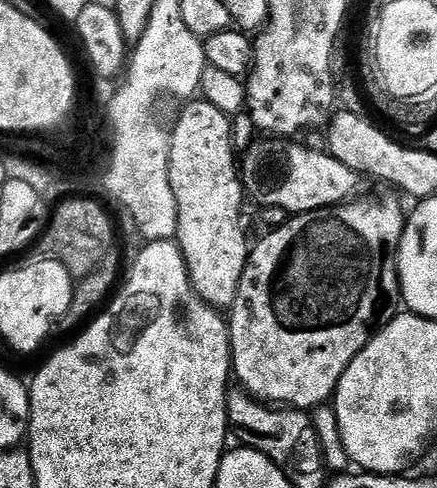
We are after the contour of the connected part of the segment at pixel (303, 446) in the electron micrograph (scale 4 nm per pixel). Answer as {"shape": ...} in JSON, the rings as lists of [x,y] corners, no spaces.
{"shape":[[[236,388],[228,395],[228,425],[241,438],[245,447],[261,450],[268,455],[273,462],[283,464],[286,460],[292,460],[297,457],[298,450],[303,450],[306,456],[311,456],[319,451],[316,427],[313,419],[303,410],[294,410],[291,408],[273,408],[252,397],[251,394],[243,389]]]}

